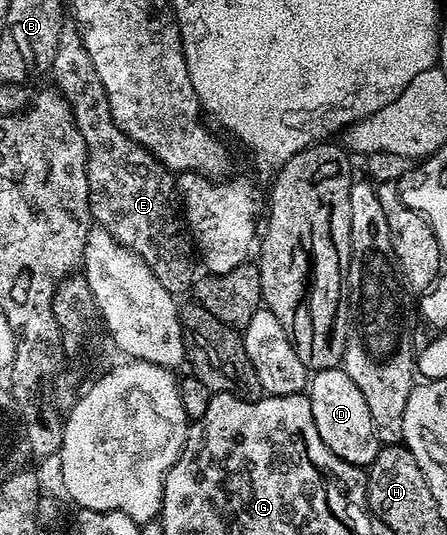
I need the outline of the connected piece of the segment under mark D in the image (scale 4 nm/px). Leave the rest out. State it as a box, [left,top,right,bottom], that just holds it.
[309,367,380,466]

